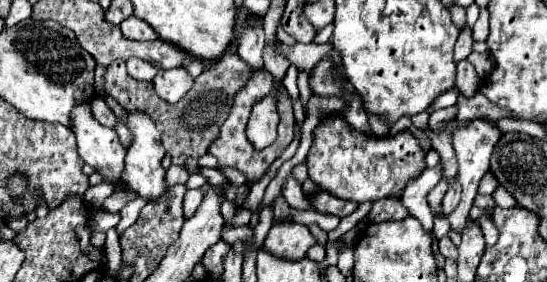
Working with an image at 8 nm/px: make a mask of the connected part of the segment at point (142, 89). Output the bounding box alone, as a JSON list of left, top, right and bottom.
[106,52,254,174]

